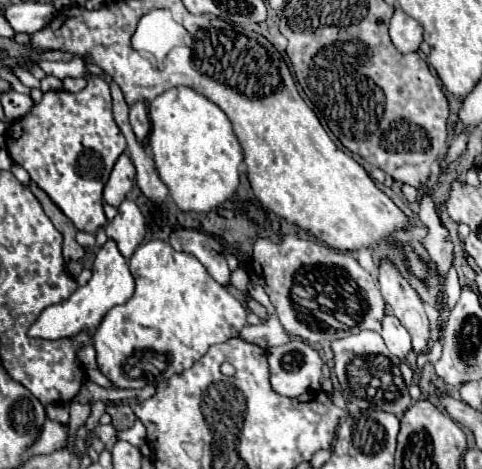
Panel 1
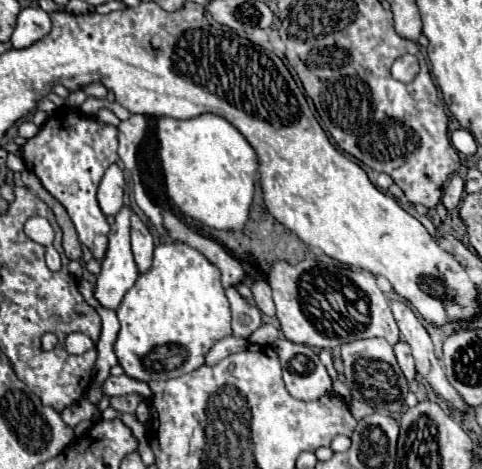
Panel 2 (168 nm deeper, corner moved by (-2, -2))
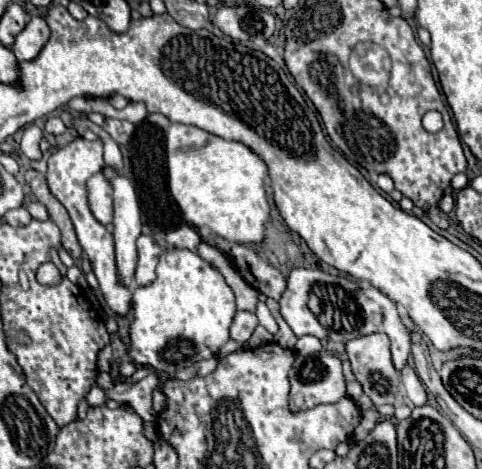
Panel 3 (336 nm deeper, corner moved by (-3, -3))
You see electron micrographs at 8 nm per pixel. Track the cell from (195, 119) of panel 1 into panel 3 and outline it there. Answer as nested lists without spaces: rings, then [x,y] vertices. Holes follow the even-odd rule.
[[[172,124],[165,134],[168,187],[180,205],[186,223],[206,225],[212,233],[234,243],[260,243],[264,223],[270,217],[264,191],[266,163],[250,147],[238,141],[226,141],[195,126]]]

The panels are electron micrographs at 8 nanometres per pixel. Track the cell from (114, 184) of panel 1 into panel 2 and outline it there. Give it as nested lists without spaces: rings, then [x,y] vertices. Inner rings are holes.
[[[111,164],[105,170],[97,190],[97,202],[105,216],[115,216],[115,212],[123,206],[123,184],[123,170],[117,164]]]

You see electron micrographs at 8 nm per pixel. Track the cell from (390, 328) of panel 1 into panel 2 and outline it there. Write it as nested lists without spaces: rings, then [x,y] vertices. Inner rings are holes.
[[[399,342],[395,346],[395,356],[397,356],[397,362],[399,362],[407,382],[413,384],[413,380],[415,380],[415,362],[413,362],[413,356],[411,356],[411,348],[407,348],[407,344]]]

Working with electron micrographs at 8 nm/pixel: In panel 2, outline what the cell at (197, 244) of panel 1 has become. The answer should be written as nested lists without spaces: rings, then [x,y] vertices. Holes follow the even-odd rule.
[[[227,288],[227,298],[231,302],[231,314],[233,314],[233,336],[249,338],[261,326],[259,308],[243,300],[235,288]]]

